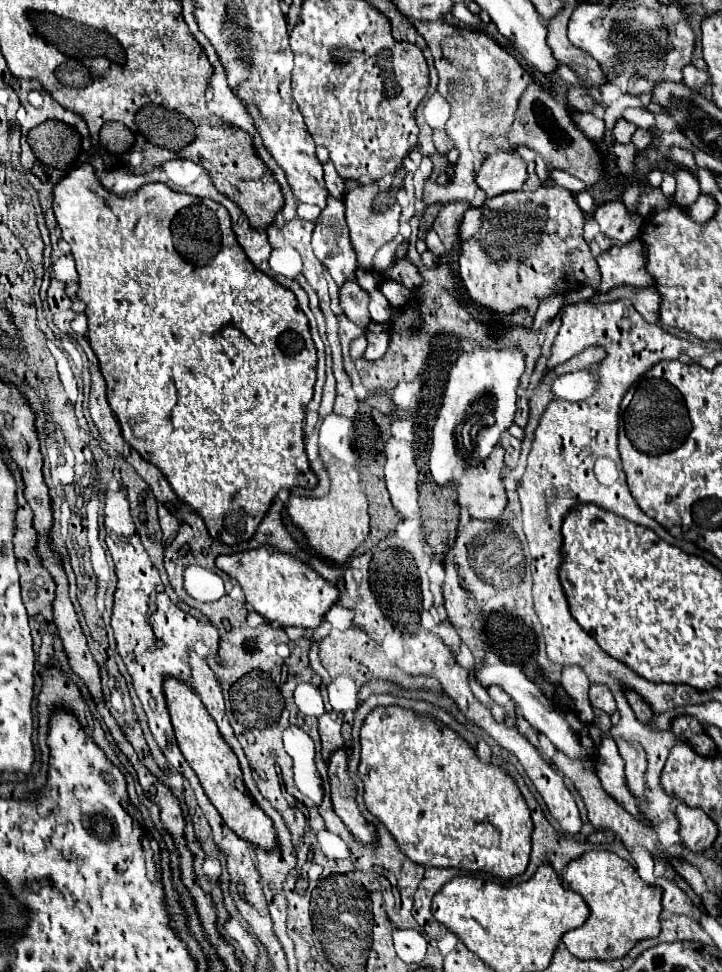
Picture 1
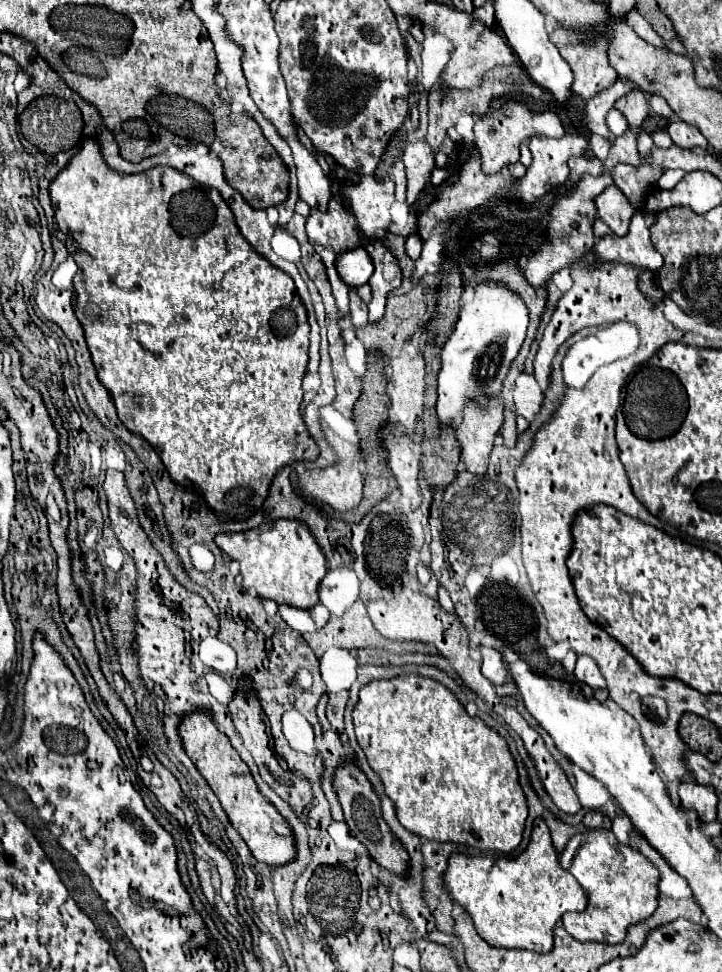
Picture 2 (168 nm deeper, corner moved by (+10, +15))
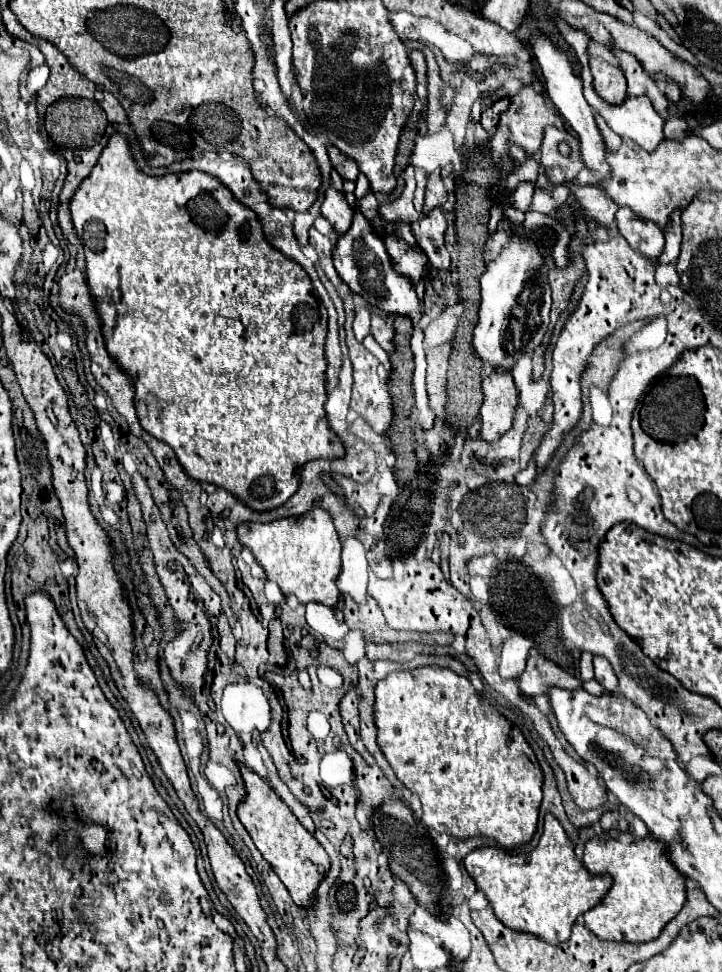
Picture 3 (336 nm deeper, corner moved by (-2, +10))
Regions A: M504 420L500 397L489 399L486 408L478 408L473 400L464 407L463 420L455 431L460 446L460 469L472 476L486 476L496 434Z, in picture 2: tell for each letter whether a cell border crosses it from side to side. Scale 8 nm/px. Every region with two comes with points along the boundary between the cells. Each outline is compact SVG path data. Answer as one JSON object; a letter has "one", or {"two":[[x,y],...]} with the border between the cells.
{"A":"one"}

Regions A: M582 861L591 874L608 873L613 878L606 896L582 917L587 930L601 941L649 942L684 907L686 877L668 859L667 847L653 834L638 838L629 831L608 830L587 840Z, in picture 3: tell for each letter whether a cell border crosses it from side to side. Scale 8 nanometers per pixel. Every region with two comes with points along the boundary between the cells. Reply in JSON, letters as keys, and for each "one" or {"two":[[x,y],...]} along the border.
{"A":"one"}

